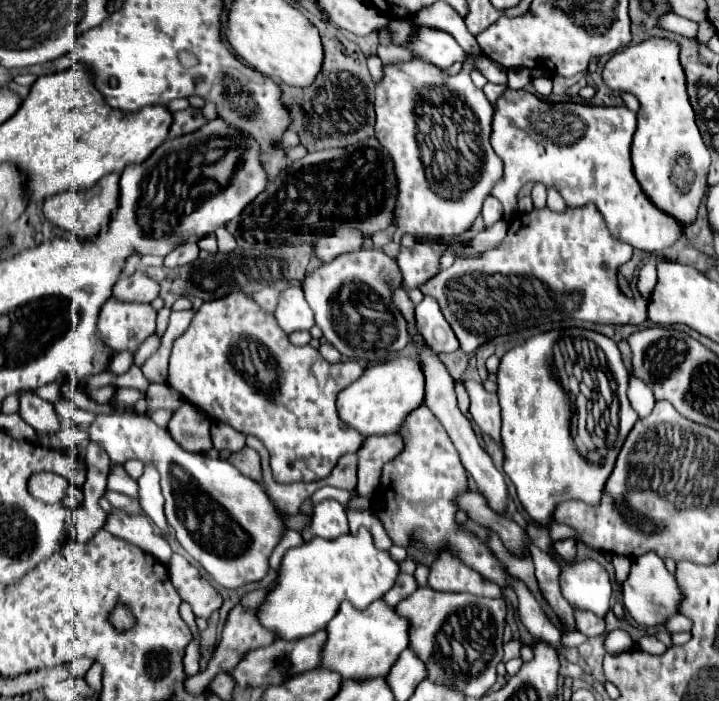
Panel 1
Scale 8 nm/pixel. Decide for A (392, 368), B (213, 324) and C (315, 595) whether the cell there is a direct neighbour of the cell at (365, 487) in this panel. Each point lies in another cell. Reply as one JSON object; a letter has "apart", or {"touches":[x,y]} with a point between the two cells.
{"A":{"touches":[381,434]},"B":{"touches":[360,445]},"C":"apart"}

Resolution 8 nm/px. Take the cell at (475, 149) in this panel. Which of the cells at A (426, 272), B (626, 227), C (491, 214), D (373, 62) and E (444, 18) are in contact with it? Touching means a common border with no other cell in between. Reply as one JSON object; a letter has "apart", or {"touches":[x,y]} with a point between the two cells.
{"A":{"touches":[431,238]},"B":{"touches":[494,151]},"C":{"touches":[482,204]},"D":{"touches":[382,77]},"E":{"touches":[473,53]}}

